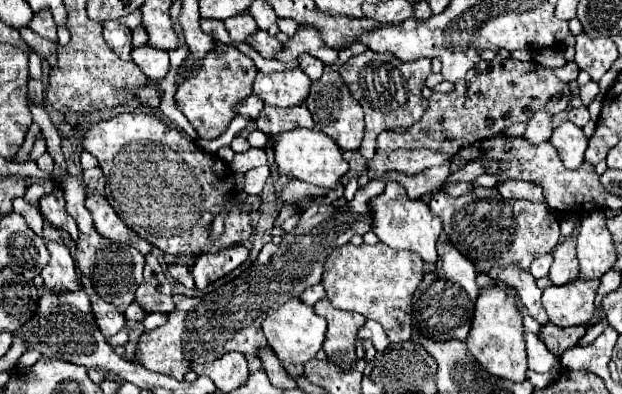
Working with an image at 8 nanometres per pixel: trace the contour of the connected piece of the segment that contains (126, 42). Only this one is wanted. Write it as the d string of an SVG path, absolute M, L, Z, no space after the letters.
M108 19L102 23L102 33L104 39L108 43L108 47L120 57L130 61L130 51L132 51L132 33L126 25L122 25L120 21Z

